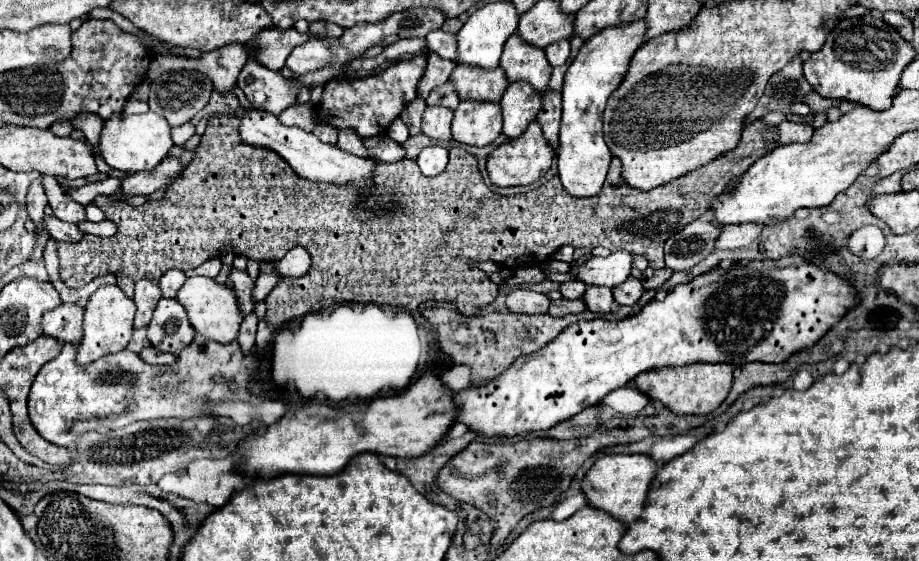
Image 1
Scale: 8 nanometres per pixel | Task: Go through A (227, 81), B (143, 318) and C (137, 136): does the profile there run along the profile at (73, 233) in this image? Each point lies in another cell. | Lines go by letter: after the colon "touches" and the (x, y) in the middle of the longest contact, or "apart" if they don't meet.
A: apart
B: apart
C: apart

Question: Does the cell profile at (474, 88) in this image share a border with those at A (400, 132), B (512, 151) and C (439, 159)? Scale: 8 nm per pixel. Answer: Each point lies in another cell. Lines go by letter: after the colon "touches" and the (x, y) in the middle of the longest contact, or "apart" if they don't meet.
A: apart
B: apart
C: apart

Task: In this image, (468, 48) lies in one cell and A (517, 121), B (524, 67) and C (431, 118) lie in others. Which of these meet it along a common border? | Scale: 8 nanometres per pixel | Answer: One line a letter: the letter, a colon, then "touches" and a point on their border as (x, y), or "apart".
A: apart
B: touches (503, 48)
C: apart

